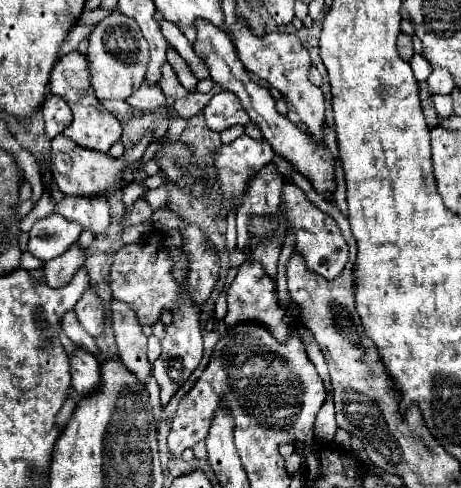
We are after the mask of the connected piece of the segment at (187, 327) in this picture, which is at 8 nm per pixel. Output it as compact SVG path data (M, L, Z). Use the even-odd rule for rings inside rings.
M187 293L179 295L179 307L173 311L173 323L165 327L165 337L163 337L163 353L161 357L153 363L153 375L159 381L161 387L161 407L165 407L171 397L177 393L177 389L189 379L189 375L197 369L203 357L203 339L201 339L201 315L197 305L191 303Z

